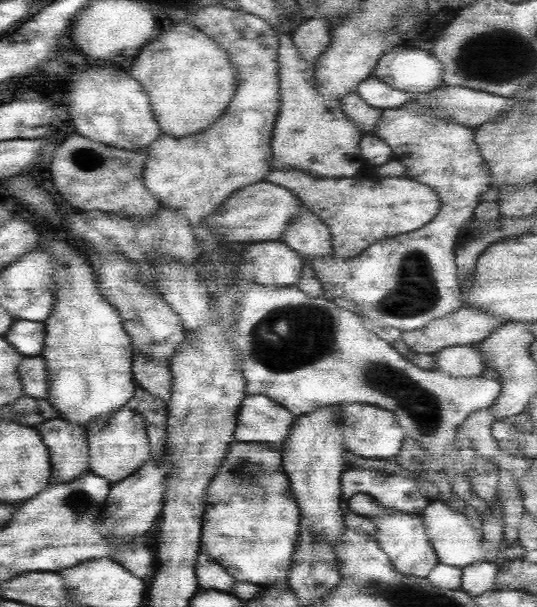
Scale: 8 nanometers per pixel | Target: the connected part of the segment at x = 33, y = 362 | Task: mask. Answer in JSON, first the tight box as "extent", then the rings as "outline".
{"extent":[18,356,48,400],"outline":[[[42,356],[24,358],[18,366],[18,376],[22,380],[26,396],[38,396],[38,398],[46,400],[46,396],[48,396],[46,378],[48,378],[48,374],[46,374],[46,362]]]}

